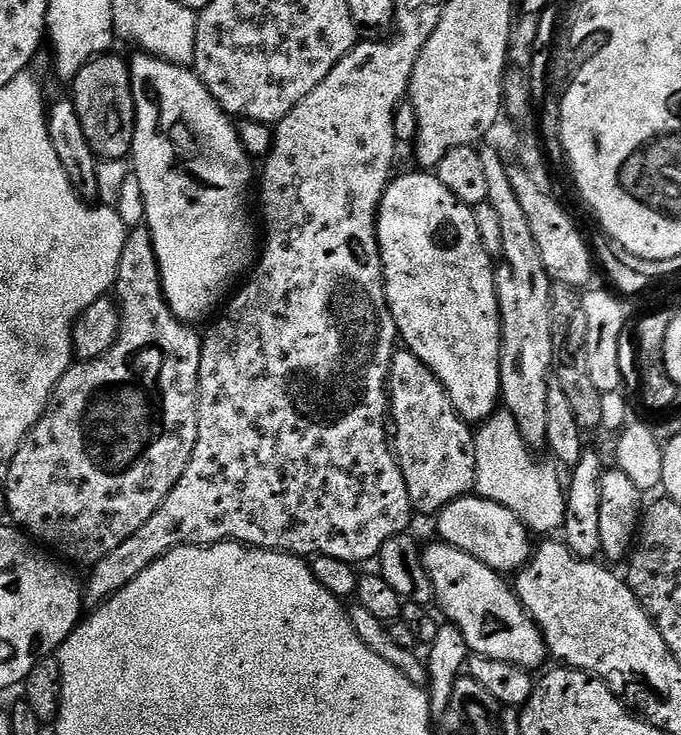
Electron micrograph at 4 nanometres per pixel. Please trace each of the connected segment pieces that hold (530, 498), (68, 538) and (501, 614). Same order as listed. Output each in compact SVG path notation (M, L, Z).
M507 410L497 411L496 415L485 420L483 424L479 425L478 431L475 433L476 437L476 492L483 496L486 500L493 500L498 502L502 506L506 506L506 510L510 510L514 515L519 518L527 527L529 532L533 534L539 534L539 532L556 532L559 533L564 527L565 519L568 515L568 501L566 499L566 488L562 483L562 476L560 476L556 471L558 471L557 465L555 463L549 462L549 464L543 464L542 461L536 460L537 453L533 449L528 447L527 442L522 438L522 434L518 430L518 426L514 422L514 418L509 414Z
M133 227L126 238L126 246L122 248L122 258L118 262L118 274L114 285L114 296L120 309L120 337L114 347L106 355L97 360L85 360L73 363L66 375L56 383L52 391L52 398L48 401L48 409L42 414L42 418L28 431L28 436L20 448L12 455L8 468L8 481L2 484L2 491L8 499L8 516L16 519L15 523L33 541L47 546L53 553L61 552L65 561L73 560L76 564L91 566L102 562L110 550L118 550L126 538L138 534L150 518L166 502L170 490L182 478L190 458L194 454L194 446L198 442L198 406L200 405L200 359L202 358L202 336L193 325L185 324L170 310L168 300L164 296L164 287L160 281L160 267L158 258L154 254L154 242L148 233L147 227Z
M443 542L435 543L423 549L423 565L430 575L433 597L444 618L459 628L469 651L529 670L536 670L547 661L544 635L522 606L511 583L465 551Z

